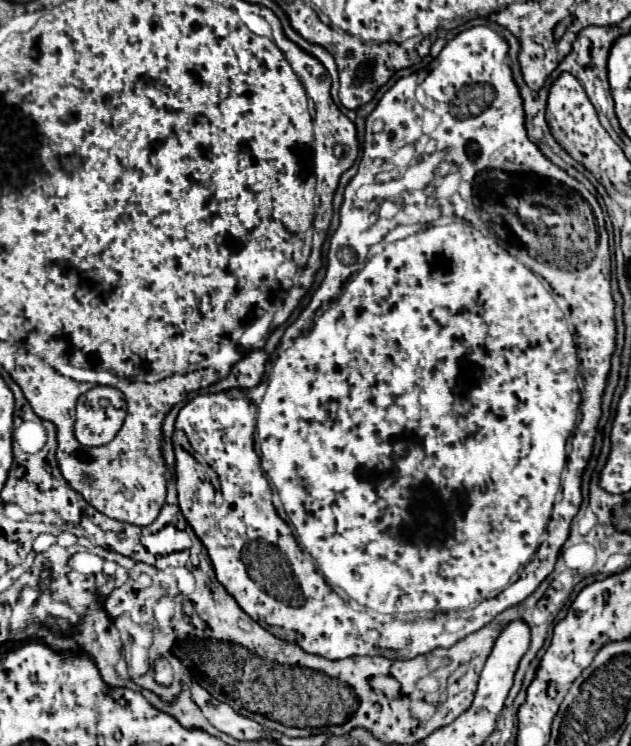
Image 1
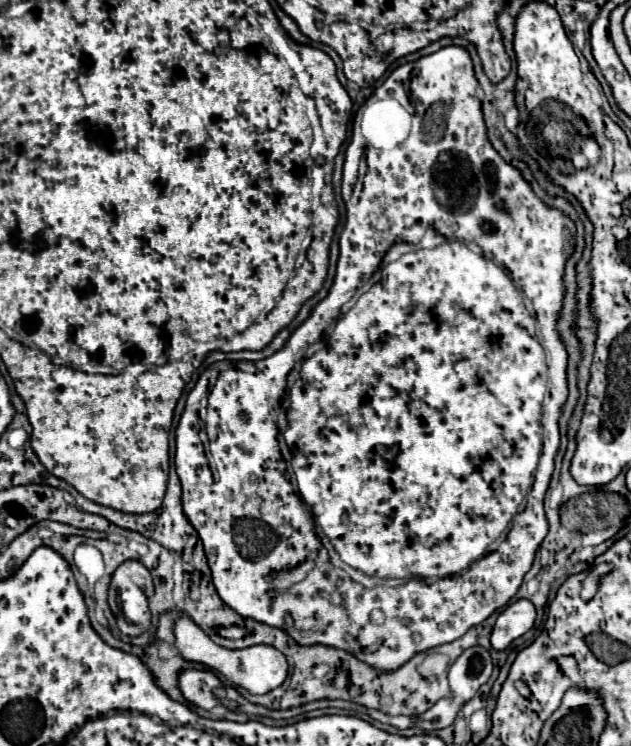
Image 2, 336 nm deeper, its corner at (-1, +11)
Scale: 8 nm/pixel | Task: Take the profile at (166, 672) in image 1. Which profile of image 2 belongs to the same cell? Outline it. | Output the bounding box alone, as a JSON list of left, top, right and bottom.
[108,559,154,635]

